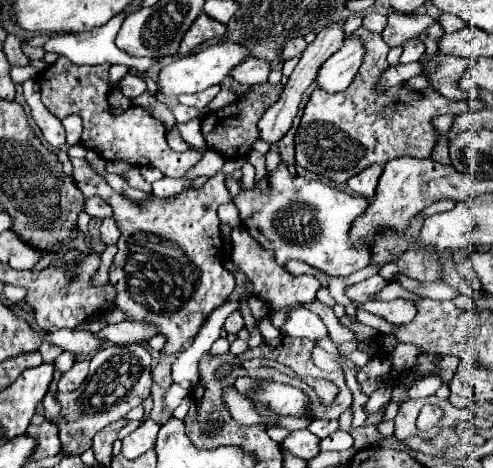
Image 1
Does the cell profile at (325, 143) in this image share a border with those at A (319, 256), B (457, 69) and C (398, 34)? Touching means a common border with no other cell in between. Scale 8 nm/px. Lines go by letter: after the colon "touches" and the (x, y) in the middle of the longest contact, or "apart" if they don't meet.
A: touches (328, 181)
B: touches (446, 96)
C: touches (384, 41)

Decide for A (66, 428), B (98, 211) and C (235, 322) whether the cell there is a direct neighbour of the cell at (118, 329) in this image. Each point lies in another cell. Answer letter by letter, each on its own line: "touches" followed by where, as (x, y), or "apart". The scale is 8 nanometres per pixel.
A: touches (128, 343)
B: apart
C: apart

